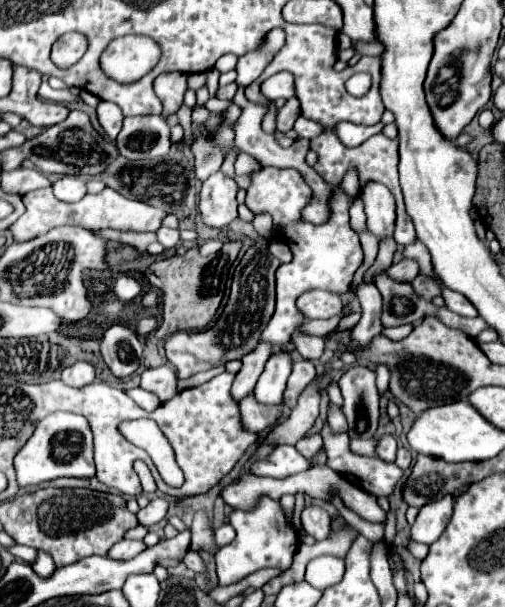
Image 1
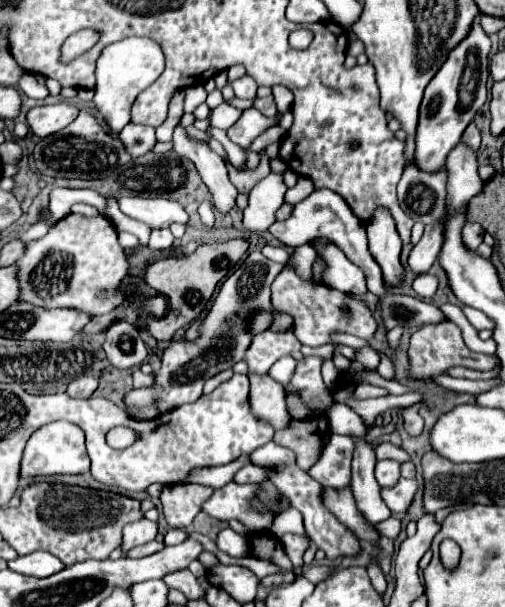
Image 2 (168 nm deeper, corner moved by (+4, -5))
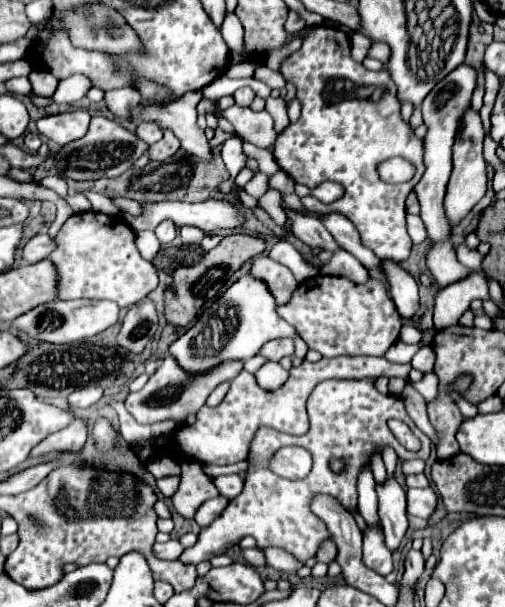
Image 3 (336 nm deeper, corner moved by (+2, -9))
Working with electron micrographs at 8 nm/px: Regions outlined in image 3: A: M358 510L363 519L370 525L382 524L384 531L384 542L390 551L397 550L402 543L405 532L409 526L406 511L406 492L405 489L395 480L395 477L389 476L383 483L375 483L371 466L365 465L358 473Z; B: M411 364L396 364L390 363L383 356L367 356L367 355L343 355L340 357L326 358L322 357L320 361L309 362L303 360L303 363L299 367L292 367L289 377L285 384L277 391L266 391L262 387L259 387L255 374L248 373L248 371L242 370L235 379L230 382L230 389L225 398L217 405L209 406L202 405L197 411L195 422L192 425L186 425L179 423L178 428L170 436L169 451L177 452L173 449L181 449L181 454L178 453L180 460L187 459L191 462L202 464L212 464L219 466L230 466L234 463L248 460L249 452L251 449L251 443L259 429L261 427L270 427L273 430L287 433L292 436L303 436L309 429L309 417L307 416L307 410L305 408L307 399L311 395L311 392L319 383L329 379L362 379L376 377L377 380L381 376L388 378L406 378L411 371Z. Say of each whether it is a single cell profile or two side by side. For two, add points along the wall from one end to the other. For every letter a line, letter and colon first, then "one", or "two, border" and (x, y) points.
A: two, border (376, 484), (377, 517), (381, 523)
B: one

